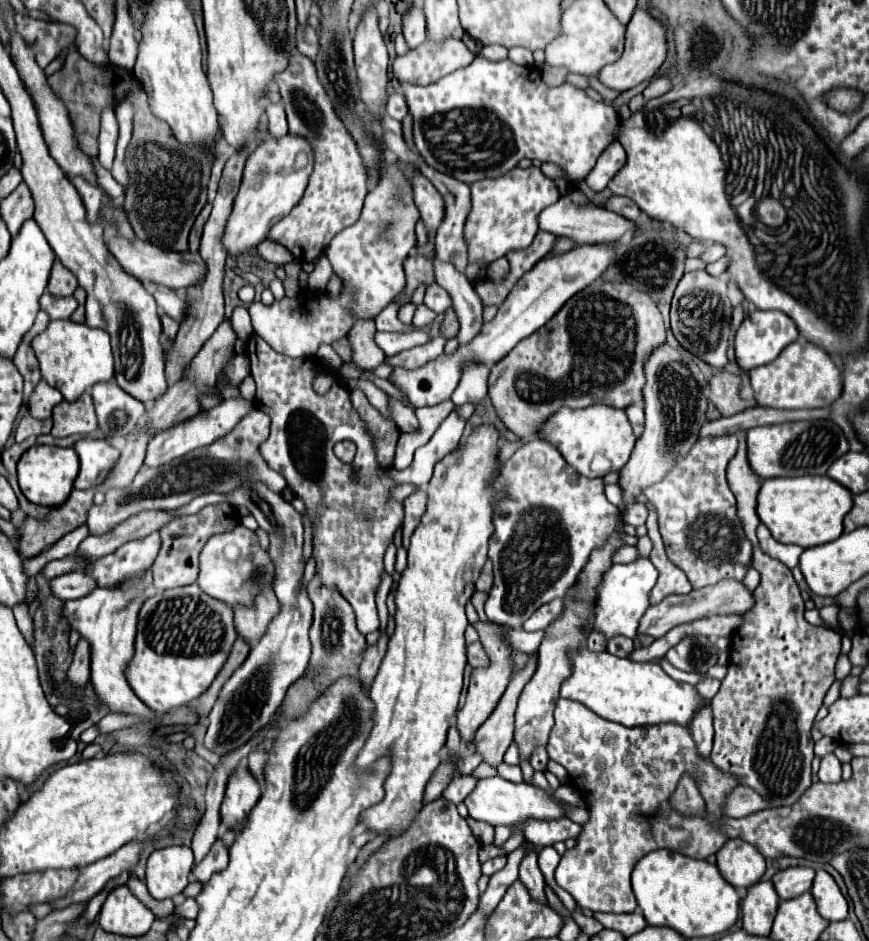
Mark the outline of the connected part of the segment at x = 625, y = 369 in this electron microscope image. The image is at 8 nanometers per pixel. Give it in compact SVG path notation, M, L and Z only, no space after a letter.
M597 280L597 282L589 284L583 292L577 292L571 300L565 302L565 306L551 318L551 328L535 332L535 346L523 346L523 352L507 354L505 358L501 358L493 366L493 370L489 374L489 398L495 406L499 418L503 420L503 424L511 432L515 432L519 438L531 440L531 438L535 438L535 434L539 434L543 422L563 406L567 406L567 408L587 408L587 406L593 406L593 404L607 404L607 406L613 406L613 408L627 408L631 404L643 404L643 392L641 392L643 386L645 386L643 366L645 366L647 356L655 348L659 348L661 344L665 344L665 326L663 326L663 318L661 318L659 308L655 306L655 302L651 298L647 298L645 292L635 292L635 288L631 288L631 284L611 284L611 282L599 282Z

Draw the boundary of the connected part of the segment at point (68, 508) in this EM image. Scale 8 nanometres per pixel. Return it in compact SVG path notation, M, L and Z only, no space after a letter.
M73 490L67 502L55 508L47 520L25 520L21 526L21 540L19 552L23 558L37 556L47 546L55 544L67 532L79 528L87 520L87 508L93 506L95 490Z

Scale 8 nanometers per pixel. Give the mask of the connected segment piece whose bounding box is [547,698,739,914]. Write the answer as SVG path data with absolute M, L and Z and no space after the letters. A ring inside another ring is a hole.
M559 698L555 706L555 724L549 734L547 754L551 760L559 762L571 776L571 784L587 798L591 820L583 826L583 832L573 850L567 850L561 858L555 880L561 888L565 888L577 902L579 908L587 908L591 912L633 912L637 908L637 900L631 890L631 870L635 864L649 852L659 848L669 848L673 852L685 854L689 858L707 858L715 854L725 844L725 834L717 822L721 818L721 806L725 792L739 782L731 776L723 776L715 766L711 766L709 758L703 760L695 752L695 744L691 740L689 728L679 728L677 724L657 724L657 726L639 726L627 728L615 722L609 722L583 704L575 700ZM685 773L692 774L700 787L700 793L707 804L709 818L683 818L669 806L669 796L675 790L679 778Z

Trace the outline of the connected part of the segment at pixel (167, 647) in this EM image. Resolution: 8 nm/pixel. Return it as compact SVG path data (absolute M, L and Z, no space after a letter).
M197 584L159 592L145 600L139 612L135 656L127 666L127 680L155 714L167 714L191 704L211 686L235 638L233 608L211 598Z

